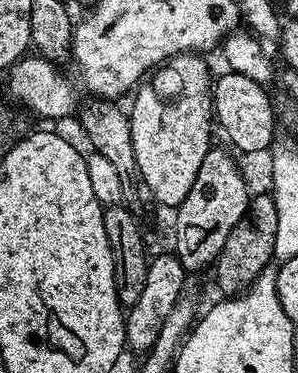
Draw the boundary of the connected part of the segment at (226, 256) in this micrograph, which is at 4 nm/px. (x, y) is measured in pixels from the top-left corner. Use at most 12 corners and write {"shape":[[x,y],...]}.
{"shape":[[254,194],[217,255],[217,287],[236,297],[275,259],[279,209]]}

